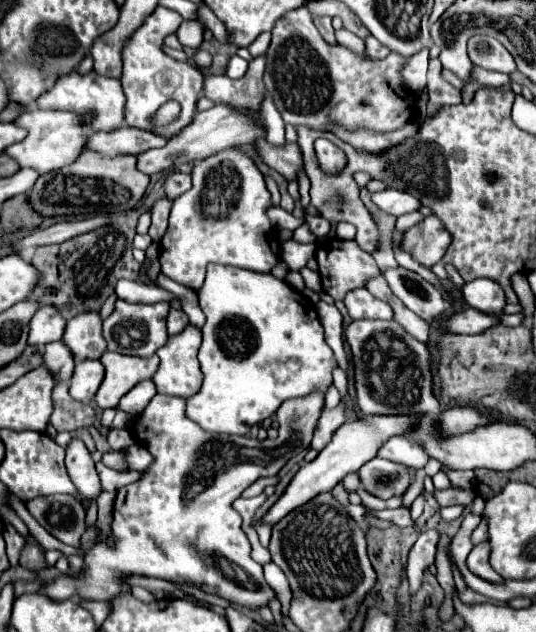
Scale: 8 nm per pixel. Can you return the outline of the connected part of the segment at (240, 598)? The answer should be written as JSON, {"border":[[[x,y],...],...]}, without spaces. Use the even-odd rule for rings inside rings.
{"border":[[[311,392],[311,396],[285,400],[279,420],[279,436],[275,440],[251,440],[245,436],[211,436],[211,432],[203,432],[199,424],[189,420],[185,416],[185,400],[179,400],[175,396],[155,394],[147,408],[135,418],[131,424],[131,434],[139,442],[139,432],[143,434],[141,442],[155,458],[153,464],[141,472],[141,478],[123,490],[117,492],[115,498],[115,510],[113,510],[113,524],[111,524],[111,536],[109,542],[101,542],[93,546],[85,556],[85,568],[71,576],[61,574],[53,578],[51,582],[43,584],[41,592],[47,594],[55,602],[63,602],[67,598],[81,598],[81,600],[111,600],[119,596],[121,586],[127,582],[129,576],[149,576],[149,578],[163,578],[169,582],[179,584],[191,584],[207,594],[217,594],[231,604],[239,604],[249,610],[259,610],[263,606],[269,606],[273,598],[277,598],[275,590],[265,582],[261,566],[249,556],[251,544],[241,530],[241,516],[231,508],[231,502],[241,496],[241,492],[251,486],[255,480],[277,474],[285,462],[293,456],[297,456],[301,450],[309,448],[315,426],[323,414],[323,392]],[[197,536],[209,536],[209,564],[207,558],[199,552]]]}

